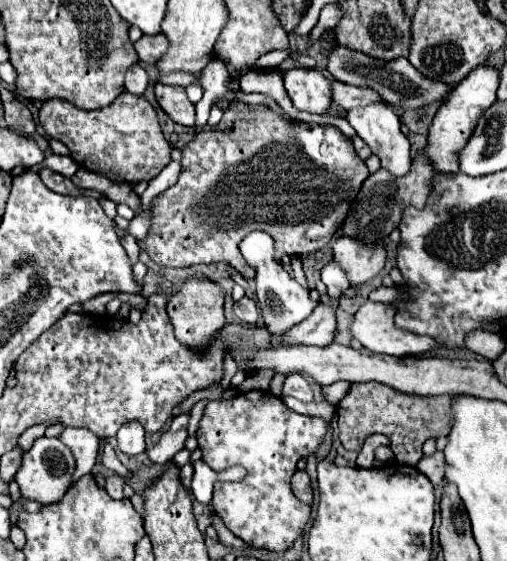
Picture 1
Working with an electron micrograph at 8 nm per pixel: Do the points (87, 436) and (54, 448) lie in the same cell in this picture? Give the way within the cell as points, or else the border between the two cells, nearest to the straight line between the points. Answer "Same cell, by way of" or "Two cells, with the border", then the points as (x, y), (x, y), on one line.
Two cells, with the border (59, 438), (73, 453), (76, 460), (76, 470), (72, 478), (72, 484)

